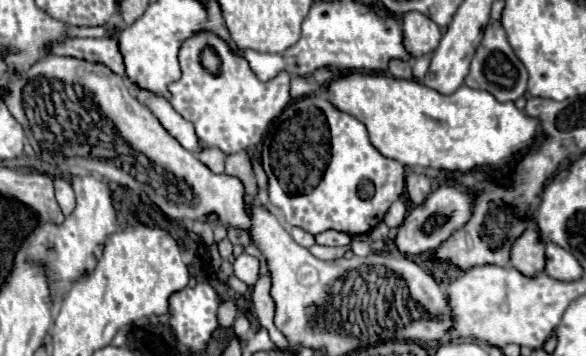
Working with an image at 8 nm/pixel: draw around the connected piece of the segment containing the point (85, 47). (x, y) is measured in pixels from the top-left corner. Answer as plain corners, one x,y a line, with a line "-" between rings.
68,38
64,42
56,42
50,46
52,54
62,54
62,56
74,56
82,58
88,62
102,62
106,64
112,72
124,76
124,62
122,54
118,50
118,40
116,38

